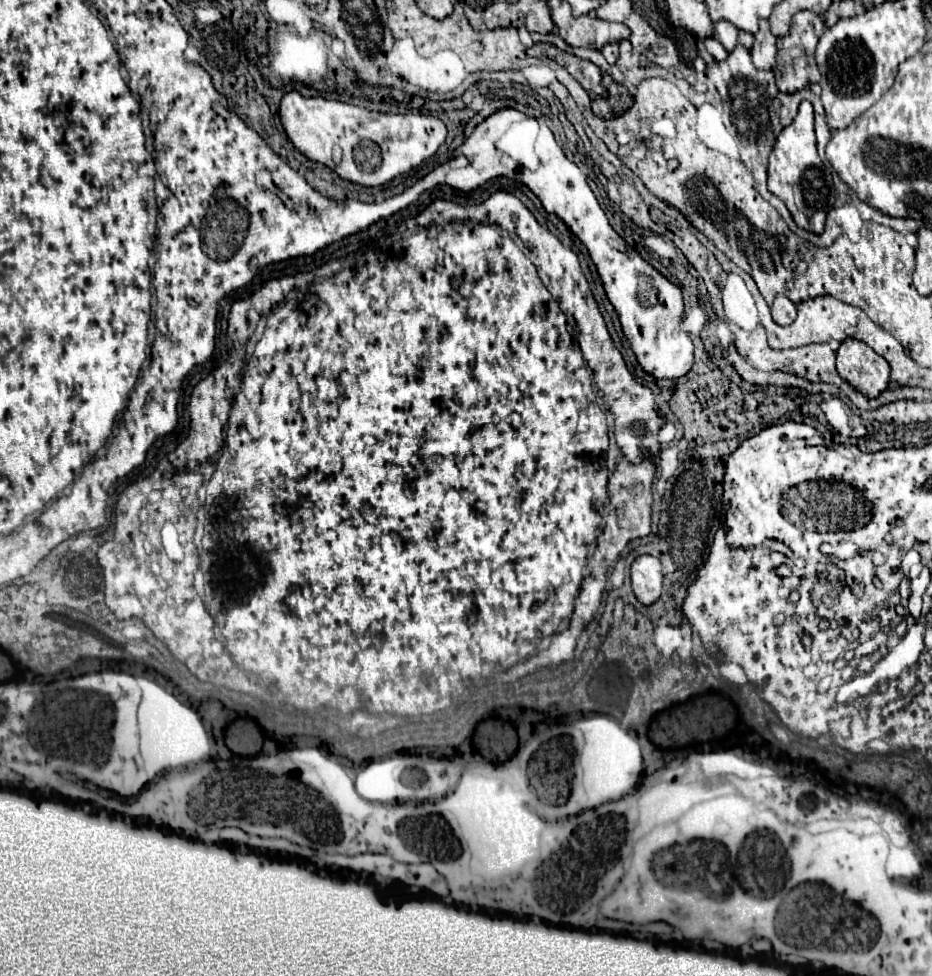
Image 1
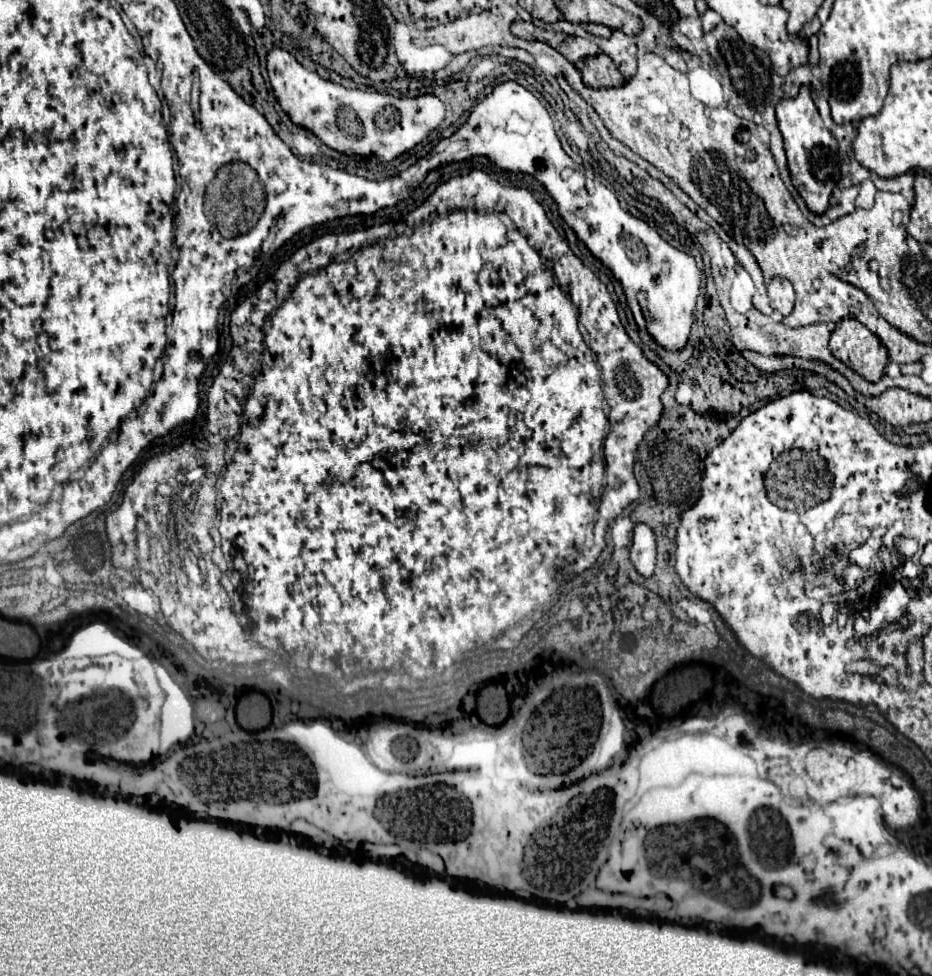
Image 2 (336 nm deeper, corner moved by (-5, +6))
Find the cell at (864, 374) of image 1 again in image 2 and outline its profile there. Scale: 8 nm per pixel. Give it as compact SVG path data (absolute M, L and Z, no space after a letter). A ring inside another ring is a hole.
M851 316L843 318L833 330L829 350L837 360L851 366L851 370L867 382L879 382L889 362L887 348L881 340Z

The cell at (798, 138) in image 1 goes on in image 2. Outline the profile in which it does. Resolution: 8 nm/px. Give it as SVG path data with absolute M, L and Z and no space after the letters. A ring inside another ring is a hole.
M801 86L797 98L783 98L777 104L777 120L785 140L785 152L793 186L799 190L801 198L805 200L811 212L823 214L827 210L829 194L839 180L839 154L837 140L825 128L815 102L811 100L809 86Z

